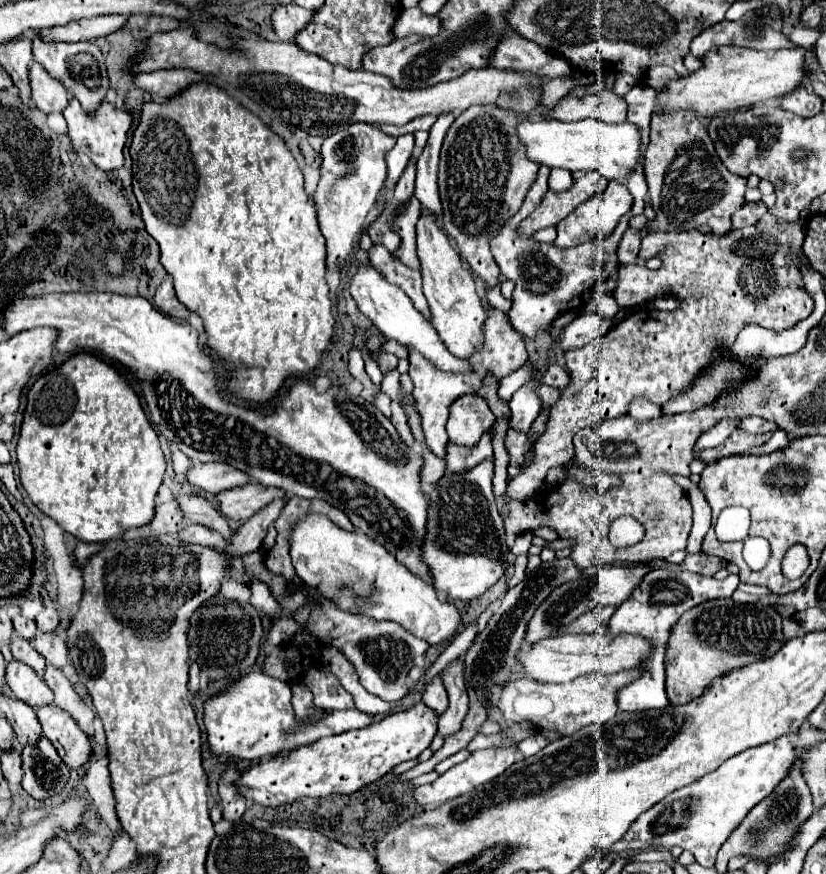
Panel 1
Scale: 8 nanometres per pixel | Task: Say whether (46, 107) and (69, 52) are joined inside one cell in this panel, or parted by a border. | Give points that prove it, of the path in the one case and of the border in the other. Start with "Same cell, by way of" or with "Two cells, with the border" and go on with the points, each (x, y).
Two cells, with the border (34, 60), (40, 63), (49, 72), (49, 75), (52, 75), (55, 79), (60, 79), (65, 84), (71, 97)

